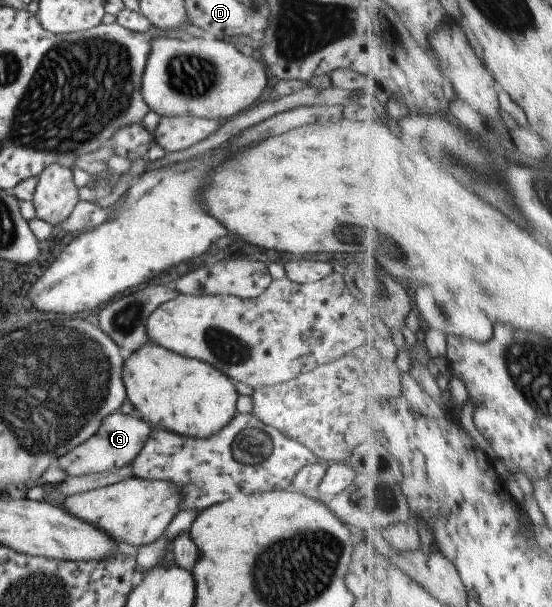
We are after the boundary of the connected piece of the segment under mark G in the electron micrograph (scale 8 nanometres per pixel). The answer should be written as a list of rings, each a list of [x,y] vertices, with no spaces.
[[[122,411],[109,414],[98,427],[98,430],[86,441],[74,447],[74,450],[63,454],[57,462],[67,477],[85,477],[96,473],[110,472],[112,469],[130,466],[131,462],[143,449],[153,426]]]

